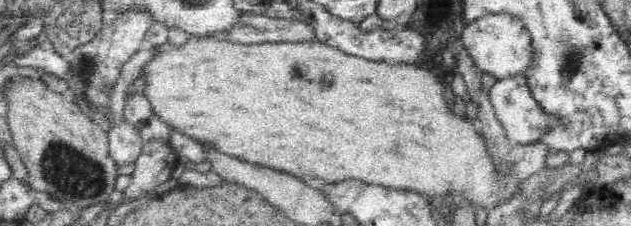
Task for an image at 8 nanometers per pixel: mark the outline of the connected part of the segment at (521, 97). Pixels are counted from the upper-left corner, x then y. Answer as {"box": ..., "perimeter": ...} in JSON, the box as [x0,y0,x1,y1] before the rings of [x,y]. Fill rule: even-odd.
{"box":[489,72,569,148],"perimeter":[[[516,72],[510,76],[504,76],[495,82],[489,91],[495,115],[508,139],[508,145],[514,148],[515,144],[525,145],[541,140],[541,138],[554,129],[568,129],[569,120],[555,112],[548,112],[532,96],[530,87],[527,85],[525,72]]]}

